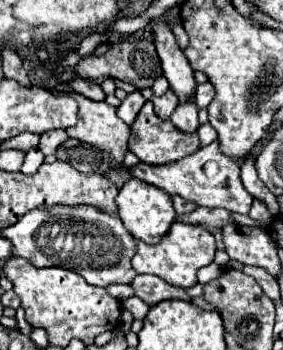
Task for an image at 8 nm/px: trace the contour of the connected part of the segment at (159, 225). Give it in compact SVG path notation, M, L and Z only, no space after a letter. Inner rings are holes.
M129 179L119 189L119 195L117 195L115 203L117 203L117 213L119 213L121 221L125 223L125 229L135 239L145 241L145 243L157 243L163 237L163 233L169 231L169 225L177 217L175 209L173 209L173 203L171 203L171 195L167 195L165 191L159 191L157 187L153 187L149 183L143 183L139 179Z

